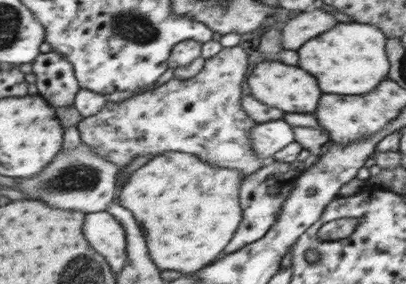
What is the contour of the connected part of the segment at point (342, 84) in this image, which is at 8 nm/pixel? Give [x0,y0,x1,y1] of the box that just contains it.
[297,22,390,95]

